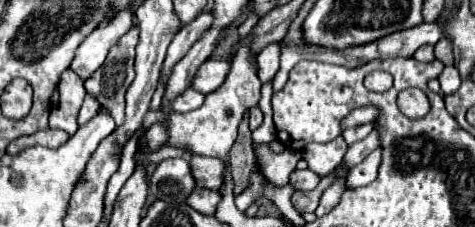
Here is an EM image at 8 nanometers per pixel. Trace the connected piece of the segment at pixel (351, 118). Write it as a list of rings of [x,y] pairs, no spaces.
[[[362,106],[352,110],[346,120],[342,122],[342,128],[350,128],[350,126],[358,126],[358,124],[366,124],[366,122],[374,122],[380,116],[380,108],[378,106]]]

